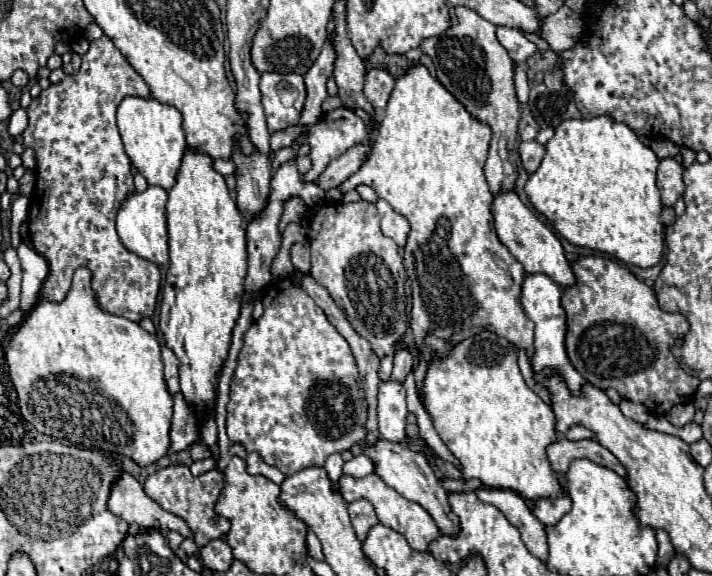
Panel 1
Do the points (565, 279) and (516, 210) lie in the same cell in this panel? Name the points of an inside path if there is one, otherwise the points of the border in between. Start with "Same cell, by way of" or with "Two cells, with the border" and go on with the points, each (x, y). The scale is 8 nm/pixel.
Same cell, by way of (532, 232), (530, 224)

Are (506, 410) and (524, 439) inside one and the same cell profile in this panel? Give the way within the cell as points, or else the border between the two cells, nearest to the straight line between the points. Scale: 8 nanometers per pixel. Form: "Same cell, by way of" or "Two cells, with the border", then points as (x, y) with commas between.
Same cell, by way of (518, 425)

